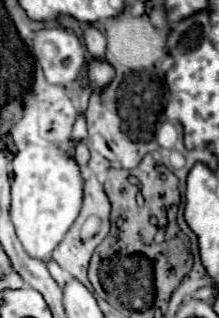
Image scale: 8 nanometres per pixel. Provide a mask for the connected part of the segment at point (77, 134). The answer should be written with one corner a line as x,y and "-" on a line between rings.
79,114
74,124
71,139
75,141
75,143
78,143
81,140
86,140
87,136
88,132
85,114

